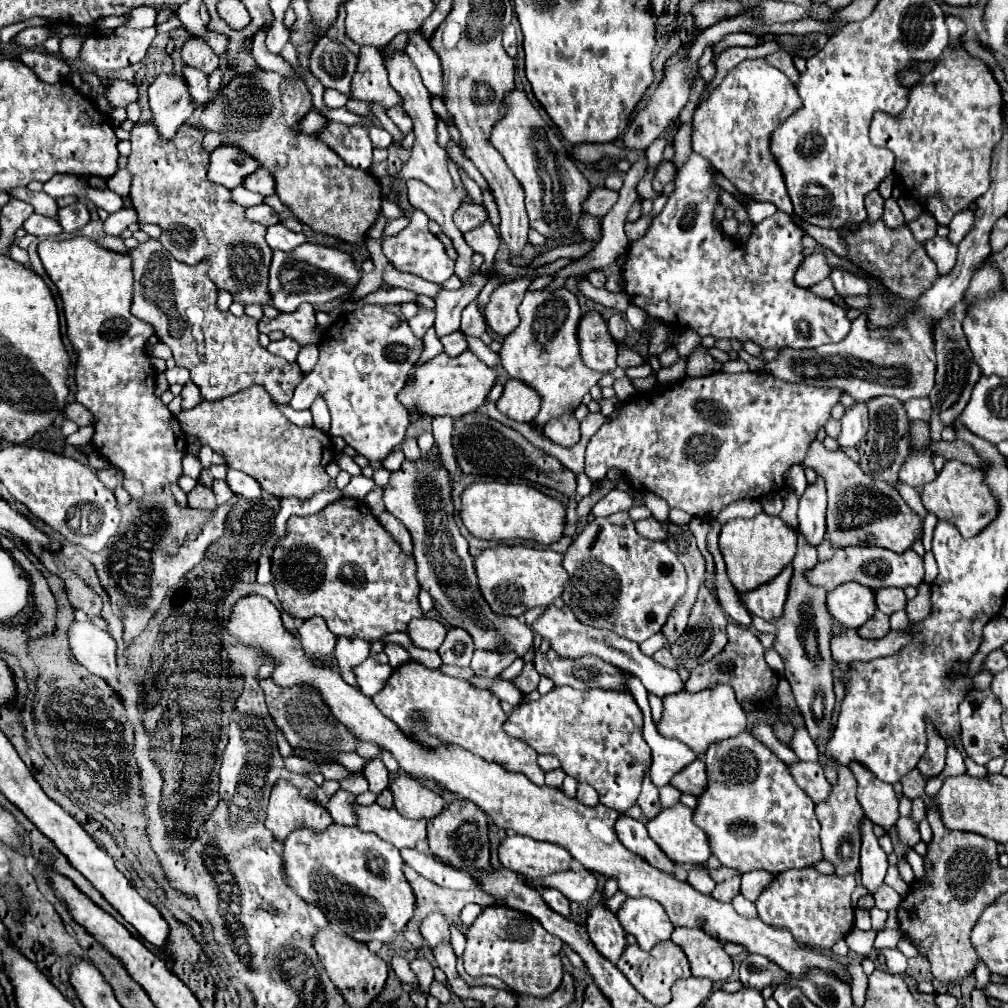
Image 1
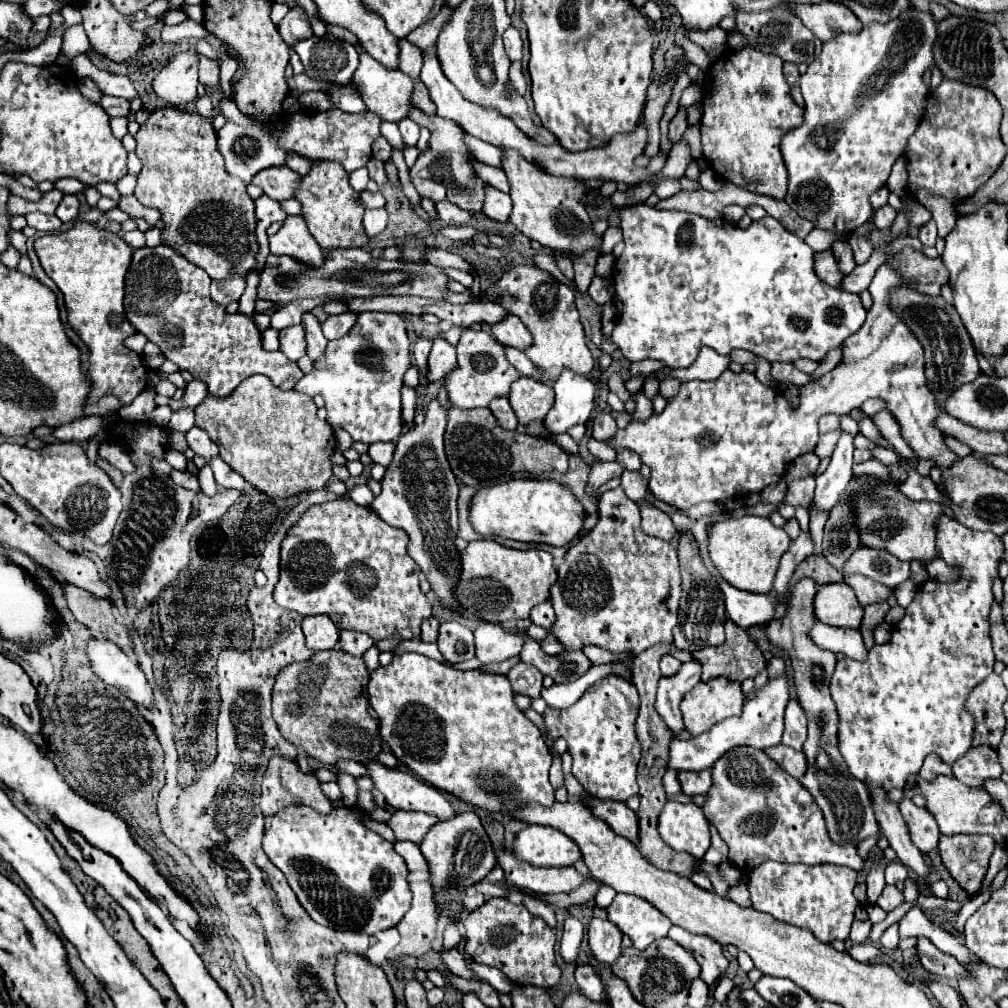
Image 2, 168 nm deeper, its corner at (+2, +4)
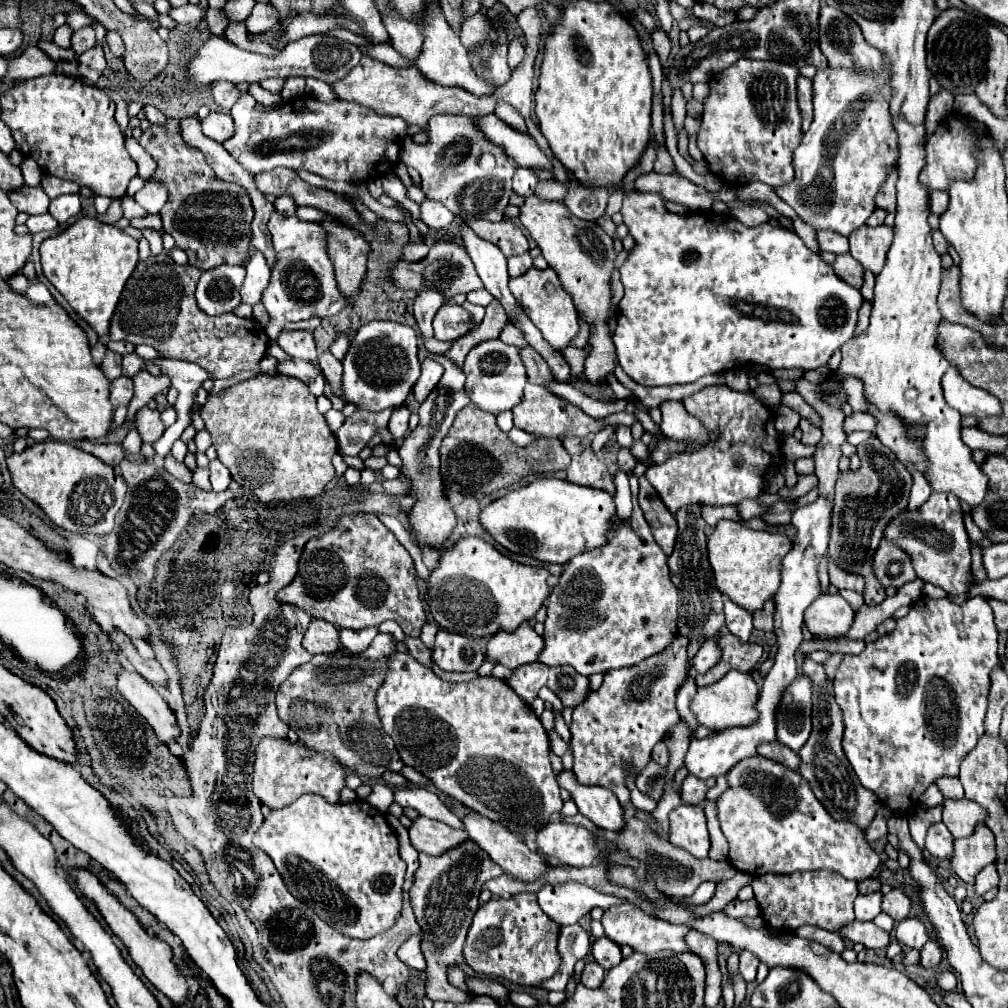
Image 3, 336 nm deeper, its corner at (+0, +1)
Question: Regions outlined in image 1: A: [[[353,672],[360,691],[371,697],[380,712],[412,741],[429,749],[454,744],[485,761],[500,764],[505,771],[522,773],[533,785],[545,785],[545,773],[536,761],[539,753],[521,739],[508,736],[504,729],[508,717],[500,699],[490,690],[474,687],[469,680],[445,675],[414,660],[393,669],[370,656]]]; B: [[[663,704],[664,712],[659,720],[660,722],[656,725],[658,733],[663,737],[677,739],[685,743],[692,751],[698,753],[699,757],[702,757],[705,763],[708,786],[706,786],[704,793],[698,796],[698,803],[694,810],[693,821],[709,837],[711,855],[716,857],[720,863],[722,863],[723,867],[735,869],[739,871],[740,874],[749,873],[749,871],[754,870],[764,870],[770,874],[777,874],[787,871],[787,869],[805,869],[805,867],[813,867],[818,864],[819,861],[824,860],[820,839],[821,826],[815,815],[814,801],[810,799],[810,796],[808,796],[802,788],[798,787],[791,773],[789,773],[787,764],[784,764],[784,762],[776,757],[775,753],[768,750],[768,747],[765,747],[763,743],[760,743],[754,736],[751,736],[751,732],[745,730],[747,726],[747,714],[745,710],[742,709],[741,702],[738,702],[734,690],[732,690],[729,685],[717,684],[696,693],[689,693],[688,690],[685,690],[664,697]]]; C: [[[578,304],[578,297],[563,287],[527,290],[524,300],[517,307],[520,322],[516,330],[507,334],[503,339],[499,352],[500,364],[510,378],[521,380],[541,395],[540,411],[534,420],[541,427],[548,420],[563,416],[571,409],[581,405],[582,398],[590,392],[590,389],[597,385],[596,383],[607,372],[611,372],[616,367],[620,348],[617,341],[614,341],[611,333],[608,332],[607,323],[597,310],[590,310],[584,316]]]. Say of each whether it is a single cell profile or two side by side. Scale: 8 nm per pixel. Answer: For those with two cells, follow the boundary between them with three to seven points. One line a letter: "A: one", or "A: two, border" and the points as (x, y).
A: two, border (393, 669), (383, 686), (371, 697)
B: two, border (745, 730), (735, 736), (714, 742), (702, 756)
C: two, border (583, 315), (576, 329), (580, 356), (589, 368), (605, 373)

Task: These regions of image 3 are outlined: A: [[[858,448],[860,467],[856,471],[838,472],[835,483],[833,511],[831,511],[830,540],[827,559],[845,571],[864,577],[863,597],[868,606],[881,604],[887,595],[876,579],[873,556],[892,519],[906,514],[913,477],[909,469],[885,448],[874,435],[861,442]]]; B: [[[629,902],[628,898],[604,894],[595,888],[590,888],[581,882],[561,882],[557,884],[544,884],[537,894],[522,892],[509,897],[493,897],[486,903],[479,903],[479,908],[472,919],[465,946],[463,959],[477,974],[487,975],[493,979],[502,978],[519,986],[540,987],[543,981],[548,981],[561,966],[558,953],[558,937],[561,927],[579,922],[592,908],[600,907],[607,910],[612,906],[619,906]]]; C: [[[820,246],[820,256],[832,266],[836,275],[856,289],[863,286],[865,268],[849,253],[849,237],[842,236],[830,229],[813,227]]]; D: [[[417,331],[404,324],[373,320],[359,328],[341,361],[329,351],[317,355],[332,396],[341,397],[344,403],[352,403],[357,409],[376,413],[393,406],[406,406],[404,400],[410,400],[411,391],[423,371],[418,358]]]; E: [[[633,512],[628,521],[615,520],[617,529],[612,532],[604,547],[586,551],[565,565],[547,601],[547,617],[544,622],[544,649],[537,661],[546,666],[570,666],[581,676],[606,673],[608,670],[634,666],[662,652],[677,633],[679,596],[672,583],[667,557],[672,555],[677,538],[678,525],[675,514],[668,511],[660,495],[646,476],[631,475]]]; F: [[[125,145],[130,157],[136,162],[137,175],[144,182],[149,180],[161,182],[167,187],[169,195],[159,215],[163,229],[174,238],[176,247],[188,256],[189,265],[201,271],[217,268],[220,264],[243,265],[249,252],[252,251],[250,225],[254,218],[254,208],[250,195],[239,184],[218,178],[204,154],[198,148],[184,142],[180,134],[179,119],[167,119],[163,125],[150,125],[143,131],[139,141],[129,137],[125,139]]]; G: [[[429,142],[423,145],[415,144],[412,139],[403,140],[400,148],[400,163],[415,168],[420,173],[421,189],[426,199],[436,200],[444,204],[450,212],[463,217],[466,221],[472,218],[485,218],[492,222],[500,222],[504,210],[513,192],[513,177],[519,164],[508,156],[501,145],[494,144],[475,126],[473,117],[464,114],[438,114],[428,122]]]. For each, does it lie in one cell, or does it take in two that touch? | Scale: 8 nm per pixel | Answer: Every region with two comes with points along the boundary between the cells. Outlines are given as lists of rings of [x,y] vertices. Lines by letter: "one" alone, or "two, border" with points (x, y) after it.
A: one
B: two, border (537, 894), (536, 899), (539, 907), (561, 926)
C: two, border (821, 252), (835, 253), (848, 253)
D: two, border (341, 361), (342, 379), (341, 396)
E: two, border (638, 478), (638, 492), (636, 496), (638, 507), (650, 528), (651, 535), (666, 557)
F: two, border (139, 141), (141, 147), (156, 163), (150, 179)
G: one

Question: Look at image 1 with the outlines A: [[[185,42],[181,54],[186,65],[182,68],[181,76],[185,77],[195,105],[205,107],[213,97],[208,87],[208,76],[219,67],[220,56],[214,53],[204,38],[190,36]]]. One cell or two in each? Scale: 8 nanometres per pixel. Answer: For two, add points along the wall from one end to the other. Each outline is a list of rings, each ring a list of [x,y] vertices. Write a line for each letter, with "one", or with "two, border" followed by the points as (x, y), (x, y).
A: two, border (186, 65), (198, 68), (207, 76)

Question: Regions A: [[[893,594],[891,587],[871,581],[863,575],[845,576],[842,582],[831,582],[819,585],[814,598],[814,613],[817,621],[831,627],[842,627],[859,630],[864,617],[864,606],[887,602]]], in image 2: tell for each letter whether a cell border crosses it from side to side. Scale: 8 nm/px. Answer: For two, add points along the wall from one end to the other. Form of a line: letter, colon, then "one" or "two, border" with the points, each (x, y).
A: two, border (842, 580), (855, 592), (855, 597), (863, 606)

